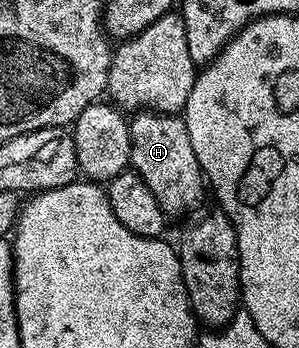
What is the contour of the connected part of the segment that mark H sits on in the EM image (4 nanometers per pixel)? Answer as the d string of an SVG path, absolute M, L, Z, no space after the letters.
M141 110L131 117L132 158L131 171L137 172L150 186L150 194L158 198L165 214L184 212L196 208L206 193L204 174L198 166L194 146L190 146L190 134L179 115L167 112Z

